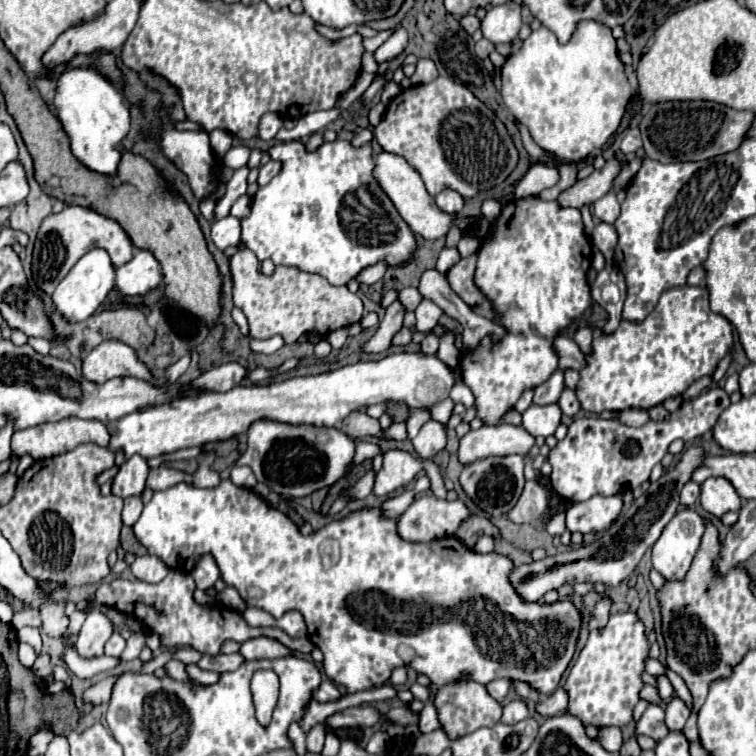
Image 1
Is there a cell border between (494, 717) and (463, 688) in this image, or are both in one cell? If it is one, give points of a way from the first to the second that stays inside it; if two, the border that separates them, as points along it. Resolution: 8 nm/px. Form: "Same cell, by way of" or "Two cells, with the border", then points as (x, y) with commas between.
Same cell, by way of (478, 699)

